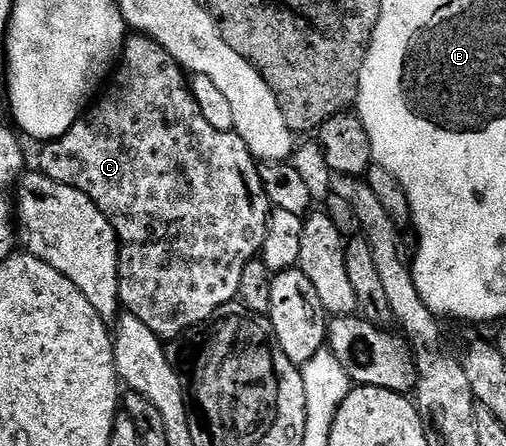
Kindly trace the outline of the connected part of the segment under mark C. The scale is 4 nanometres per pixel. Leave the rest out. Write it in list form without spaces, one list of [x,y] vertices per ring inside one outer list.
[[[132,33],[123,43],[123,53],[117,66],[118,69],[114,71],[106,87],[107,95],[105,95],[105,90],[102,97],[90,107],[89,113],[77,119],[73,128],[65,132],[65,136],[46,143],[40,149],[43,151],[39,154],[38,169],[61,184],[69,184],[85,192],[85,196],[89,196],[89,200],[93,200],[93,204],[101,208],[101,212],[107,217],[109,224],[113,224],[115,234],[119,237],[119,284],[122,290],[122,309],[126,313],[137,316],[137,320],[141,320],[141,324],[145,324],[149,332],[153,332],[161,340],[168,340],[167,338],[175,338],[178,334],[193,329],[194,326],[202,327],[217,308],[236,301],[241,272],[263,249],[267,216],[273,207],[271,201],[265,196],[265,190],[261,184],[260,163],[249,152],[245,140],[241,140],[241,136],[234,132],[229,134],[217,132],[217,128],[213,128],[213,124],[209,124],[209,120],[201,116],[199,105],[195,103],[195,98],[191,94],[185,71],[182,66],[177,65],[173,56],[169,56],[169,52],[165,52],[152,38]]]

